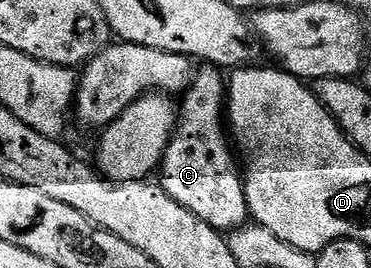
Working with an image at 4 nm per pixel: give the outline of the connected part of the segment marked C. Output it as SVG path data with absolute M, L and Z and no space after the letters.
M215 67L201 68L204 69L201 72L199 69L193 75L188 91L183 93L181 100L184 101L178 104L178 123L172 141L168 143L168 149L164 152L164 161L159 166L158 183L166 190L166 194L170 194L170 198L174 198L174 202L178 202L178 206L186 206L190 214L202 218L202 222L206 222L211 228L215 228L221 234L228 234L249 223L248 199L244 193L242 168L234 155L234 148L226 131L225 77Z

